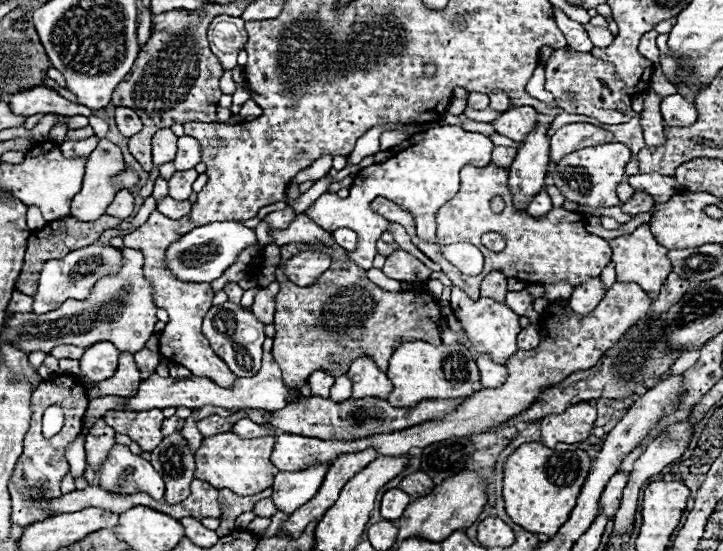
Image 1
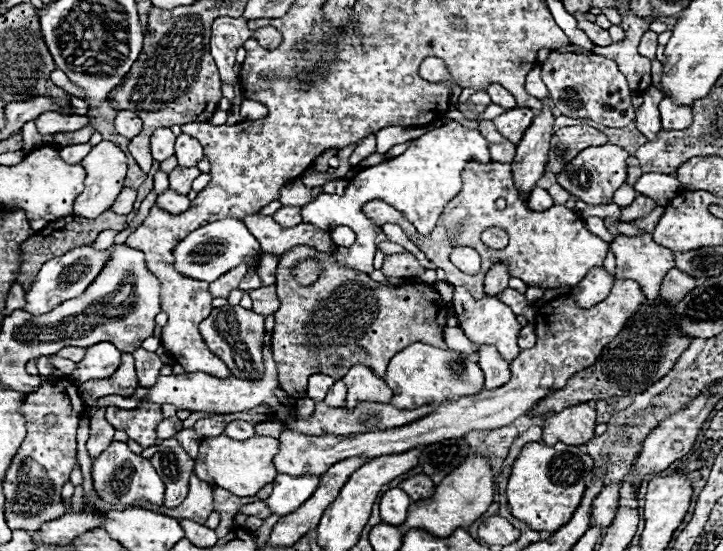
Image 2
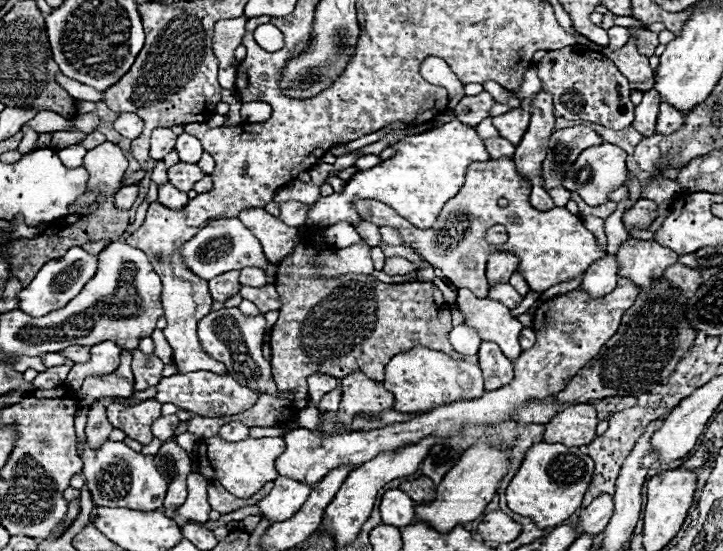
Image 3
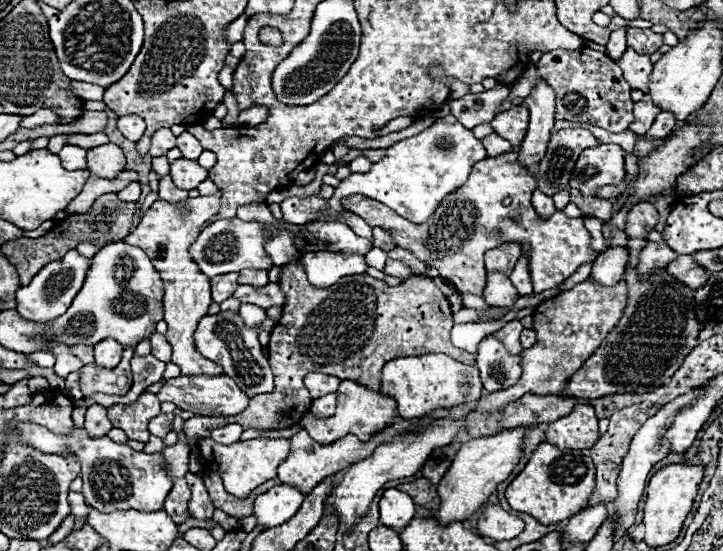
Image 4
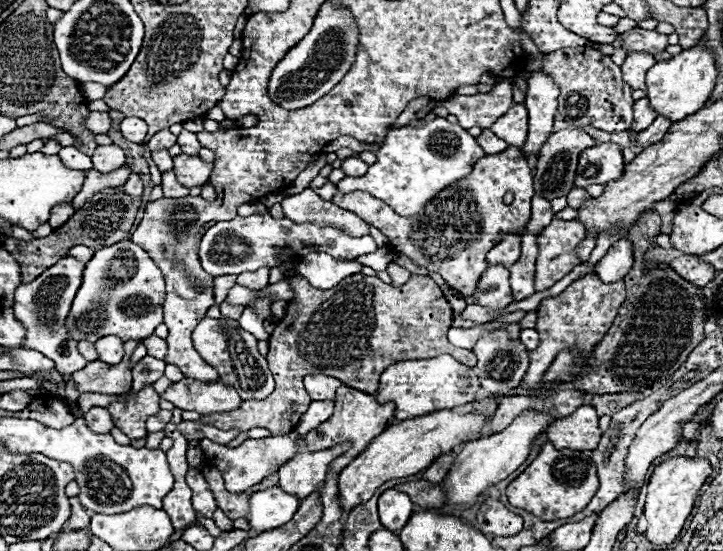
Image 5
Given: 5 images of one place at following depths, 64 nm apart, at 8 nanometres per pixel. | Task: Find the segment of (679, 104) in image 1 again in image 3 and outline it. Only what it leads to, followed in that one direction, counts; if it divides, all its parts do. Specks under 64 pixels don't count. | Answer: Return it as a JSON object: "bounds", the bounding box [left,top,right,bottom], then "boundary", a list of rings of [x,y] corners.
{"bounds":[656,102,684,134],"boundary":[[[664,102],[660,104],[660,114],[656,120],[656,134],[672,134],[684,124],[684,114],[674,110],[672,106],[666,106]]]}

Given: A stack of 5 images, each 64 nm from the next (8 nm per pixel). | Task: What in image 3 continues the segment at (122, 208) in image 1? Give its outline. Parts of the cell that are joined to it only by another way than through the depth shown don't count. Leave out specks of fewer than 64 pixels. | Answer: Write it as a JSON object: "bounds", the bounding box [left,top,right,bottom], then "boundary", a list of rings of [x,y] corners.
{"bounds":[114,184,138,210],"boundary":[[[132,184],[132,186],[124,186],[124,188],[120,188],[118,194],[114,196],[114,202],[116,202],[118,208],[128,210],[128,208],[134,204],[136,198],[138,198],[138,186]]]}

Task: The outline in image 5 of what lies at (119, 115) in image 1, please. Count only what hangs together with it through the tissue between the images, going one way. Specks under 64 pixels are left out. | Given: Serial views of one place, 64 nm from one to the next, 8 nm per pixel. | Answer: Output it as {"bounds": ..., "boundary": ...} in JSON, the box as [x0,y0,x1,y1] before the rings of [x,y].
{"bounds":[120,116,148,144],"boundary":[[[128,116],[122,120],[120,124],[120,132],[124,134],[126,140],[134,142],[134,144],[142,144],[146,140],[146,134],[148,134],[148,126],[146,122],[142,122],[140,118],[136,116]]]}

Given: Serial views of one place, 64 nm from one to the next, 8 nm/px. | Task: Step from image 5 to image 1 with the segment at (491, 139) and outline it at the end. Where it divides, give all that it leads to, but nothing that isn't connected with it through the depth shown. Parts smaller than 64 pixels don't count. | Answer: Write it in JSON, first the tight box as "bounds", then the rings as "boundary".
{"bounds":[492,146,516,168],"boundary":[[[494,146],[494,150],[492,150],[492,164],[508,168],[510,162],[514,160],[514,154],[516,154],[516,148],[510,148],[510,146]]]}

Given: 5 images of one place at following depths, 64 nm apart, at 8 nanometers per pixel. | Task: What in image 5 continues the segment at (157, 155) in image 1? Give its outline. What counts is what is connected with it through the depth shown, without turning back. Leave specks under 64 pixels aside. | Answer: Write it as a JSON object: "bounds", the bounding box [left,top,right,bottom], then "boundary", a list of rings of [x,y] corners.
{"bounds":[148,130,176,152],"boundary":[[[160,130],[156,132],[150,142],[148,142],[148,148],[154,152],[154,150],[164,150],[164,148],[170,148],[176,144],[176,136],[170,132],[170,130]]]}

